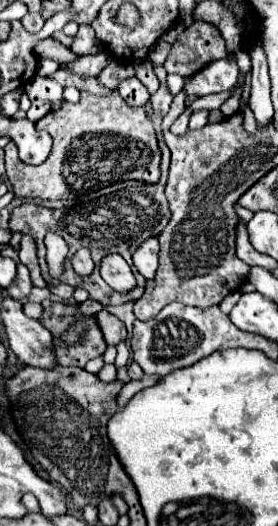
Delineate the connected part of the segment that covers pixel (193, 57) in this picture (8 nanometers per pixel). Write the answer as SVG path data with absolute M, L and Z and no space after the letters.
M196 21L194 25L186 27L178 43L172 45L164 67L168 73L178 73L184 79L190 79L208 63L222 57L228 57L228 53L220 31L206 21Z

